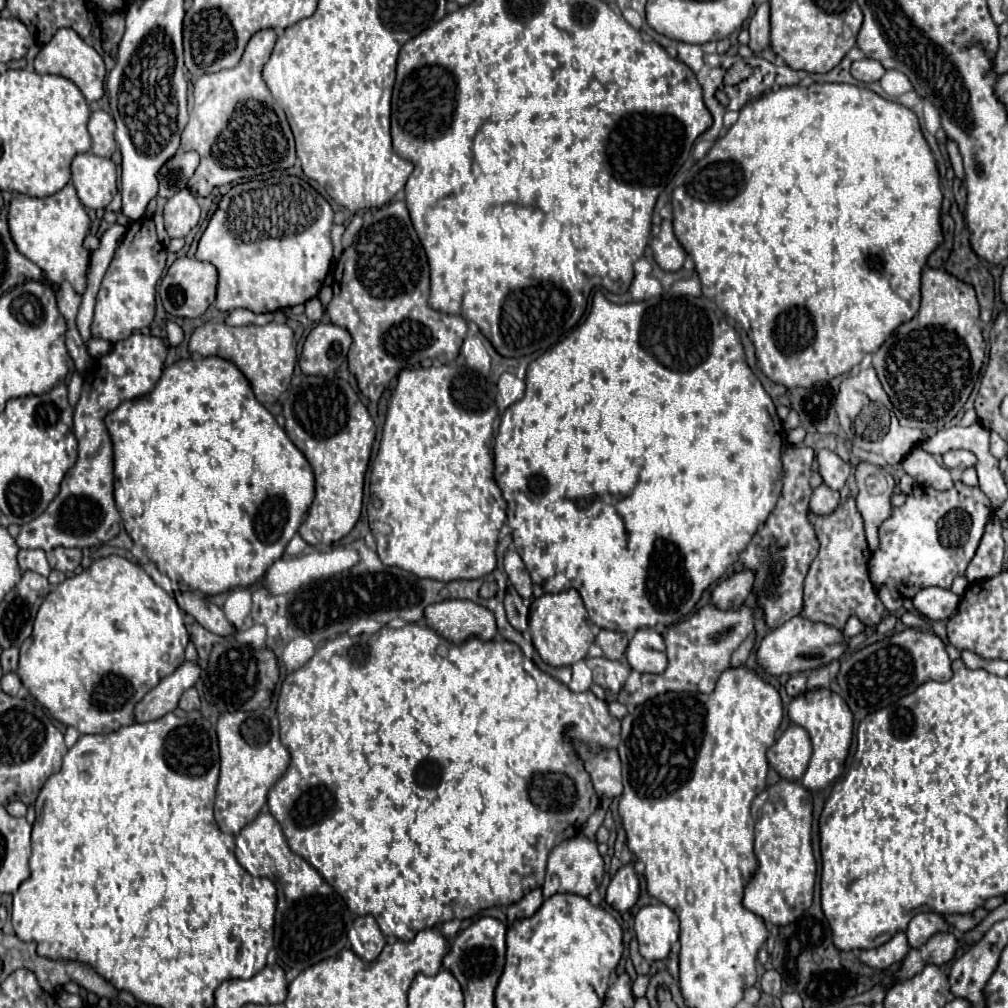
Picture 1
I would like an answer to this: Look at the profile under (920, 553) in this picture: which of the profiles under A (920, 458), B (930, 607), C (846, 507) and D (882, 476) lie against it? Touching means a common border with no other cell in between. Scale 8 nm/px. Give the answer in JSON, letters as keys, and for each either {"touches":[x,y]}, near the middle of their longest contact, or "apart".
{"A":{"touches":[935,488]},"B":{"touches":[928,587]},"C":{"touches":[869,571]},"D":{"touches":[878,530]}}

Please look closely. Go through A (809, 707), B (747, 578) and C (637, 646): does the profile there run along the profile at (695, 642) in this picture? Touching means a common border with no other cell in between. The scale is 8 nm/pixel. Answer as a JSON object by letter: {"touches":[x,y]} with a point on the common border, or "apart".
{"A":"apart","B":{"touches":[727,608]},"C":{"touches":[666,661]}}

